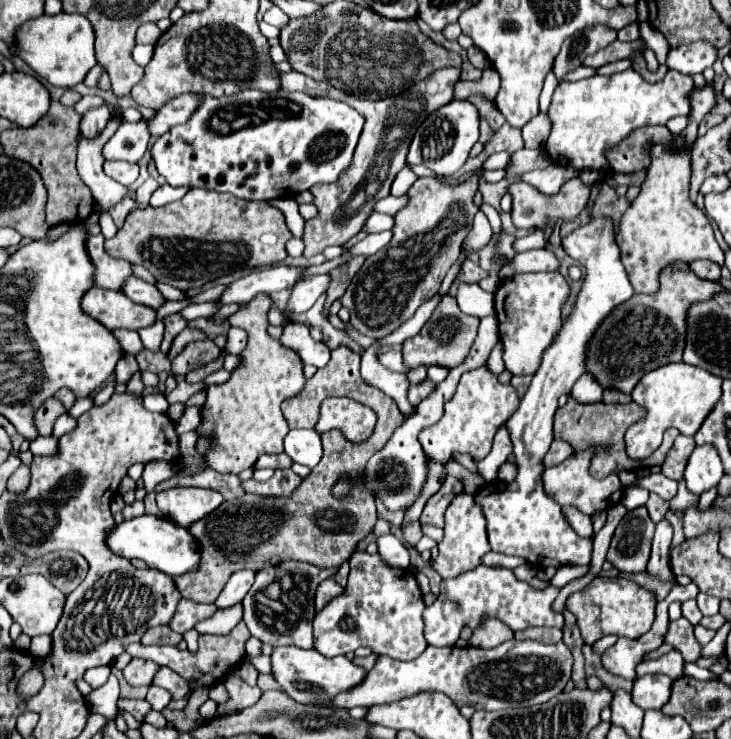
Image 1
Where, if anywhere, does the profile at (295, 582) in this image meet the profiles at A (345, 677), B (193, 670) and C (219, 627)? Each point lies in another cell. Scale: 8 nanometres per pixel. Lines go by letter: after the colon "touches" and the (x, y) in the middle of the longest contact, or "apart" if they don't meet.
A: touches (293, 645)
B: touches (247, 626)
C: touches (243, 610)

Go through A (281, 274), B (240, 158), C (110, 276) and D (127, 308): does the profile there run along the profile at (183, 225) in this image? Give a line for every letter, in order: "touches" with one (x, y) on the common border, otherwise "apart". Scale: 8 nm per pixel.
A: touches (270, 265)
B: touches (229, 193)
C: touches (115, 257)
D: apart

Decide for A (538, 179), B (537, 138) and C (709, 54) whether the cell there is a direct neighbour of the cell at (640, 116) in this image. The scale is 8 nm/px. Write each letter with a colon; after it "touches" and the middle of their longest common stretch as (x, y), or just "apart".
A: touches (567, 166)
B: touches (549, 129)
C: touches (680, 72)

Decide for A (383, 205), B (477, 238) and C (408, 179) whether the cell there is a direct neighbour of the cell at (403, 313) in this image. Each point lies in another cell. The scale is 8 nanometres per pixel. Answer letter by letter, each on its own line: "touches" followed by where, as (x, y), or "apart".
A: touches (402, 207)
B: touches (469, 231)
C: touches (411, 186)

